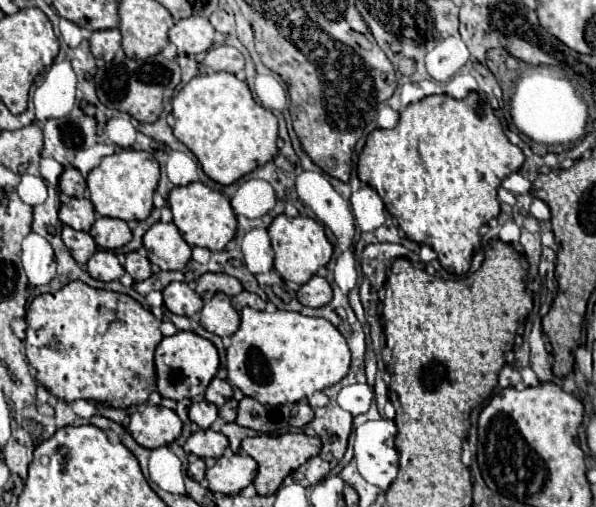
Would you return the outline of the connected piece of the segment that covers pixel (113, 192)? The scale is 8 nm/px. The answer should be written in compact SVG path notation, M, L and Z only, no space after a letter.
M120 151L114 155L108 155L102 159L102 163L92 169L86 177L90 201L94 203L94 209L104 217L116 217L124 221L142 221L152 211L152 195L156 191L160 179L158 161L152 153L146 151Z

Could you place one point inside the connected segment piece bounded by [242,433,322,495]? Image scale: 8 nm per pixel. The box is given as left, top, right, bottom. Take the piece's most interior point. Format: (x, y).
(277, 456)

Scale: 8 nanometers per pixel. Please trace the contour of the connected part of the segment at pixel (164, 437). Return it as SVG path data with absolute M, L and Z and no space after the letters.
M146 405L144 409L130 415L128 431L142 447L156 449L162 445L170 445L180 437L182 421L168 407Z

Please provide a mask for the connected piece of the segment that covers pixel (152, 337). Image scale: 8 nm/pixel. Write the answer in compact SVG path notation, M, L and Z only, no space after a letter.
M72 281L54 293L38 295L26 309L26 323L28 329L24 347L26 357L36 373L36 381L58 399L68 403L90 399L126 409L130 405L146 403L150 393L156 391L154 351L162 341L162 333L158 329L160 321L136 299L124 293L94 289L82 281Z

